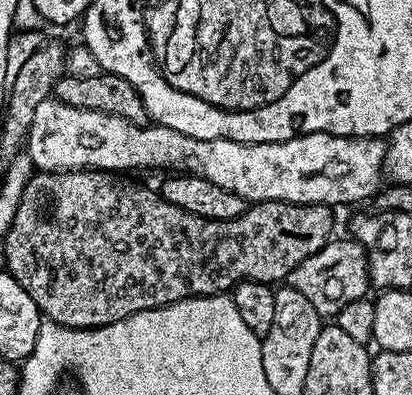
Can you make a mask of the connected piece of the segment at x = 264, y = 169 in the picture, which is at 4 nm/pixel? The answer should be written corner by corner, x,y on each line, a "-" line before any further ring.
56,97
47,98
46,100
42,100
42,104
38,104
38,108
34,108
34,120
30,124
30,128
28,129
28,141
26,143
26,155
28,154
28,158
30,161
36,165
35,169
37,171
43,172
45,174
59,174
66,170
102,170
105,172
121,172
120,170
146,170
150,166
153,166
154,169
160,170
162,168
168,168
170,166
184,166
180,168
185,168
191,171
193,175
205,178
206,180
210,180
210,184
218,184
218,188
226,188
226,192
234,192
238,196
242,196
245,200
245,203
248,204
255,204
258,202
297,202
298,204
302,204
305,206
306,204
318,204
319,206
331,206
333,208
339,208
339,206
344,206
347,202
360,202
363,198
371,199
373,195
377,193
381,189
382,182
380,182
380,178
382,179
382,175
384,174
384,157
386,156
386,152
388,151
385,139
383,137
379,138
343,138
342,136
334,136
333,134
298,134
296,137
291,138
290,140
286,140
285,142
235,142
234,140
230,140
229,138
195,138
194,136
186,136
182,132
178,132
174,128
166,128
165,126
158,126
155,124
141,124
138,122
131,122
130,120
126,120
122,116
114,116
113,114
106,114
104,112
94,112
93,110
87,110
86,108
70,108
70,104
62,104
57,100

